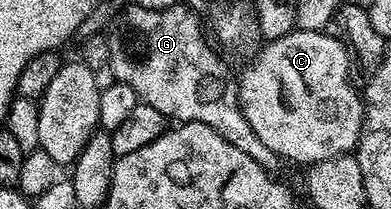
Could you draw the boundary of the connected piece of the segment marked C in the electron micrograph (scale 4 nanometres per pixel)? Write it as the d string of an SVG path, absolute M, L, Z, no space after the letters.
M296 30L276 40L266 41L262 46L264 48L256 54L255 61L251 64L251 69L240 80L237 80L239 105L245 114L245 119L249 121L249 126L253 126L253 134L257 134L257 138L261 138L261 142L265 142L265 146L269 146L269 150L273 150L273 154L277 154L280 161L287 162L287 160L292 160L293 163L305 164L304 166L312 166L329 159L336 159L339 156L348 155L352 150L358 148L359 135L363 129L363 97L360 89L358 87L355 89L351 85L353 65L349 59L346 43L338 35L332 34L327 30L322 32Z

